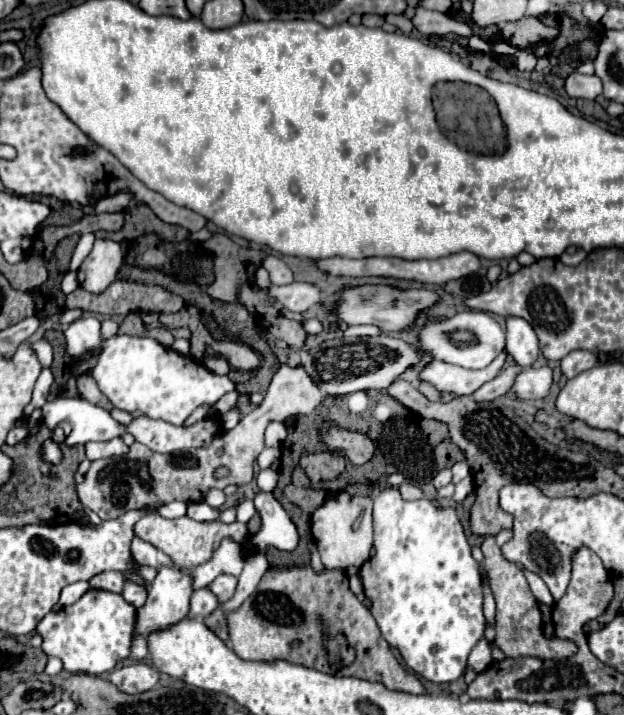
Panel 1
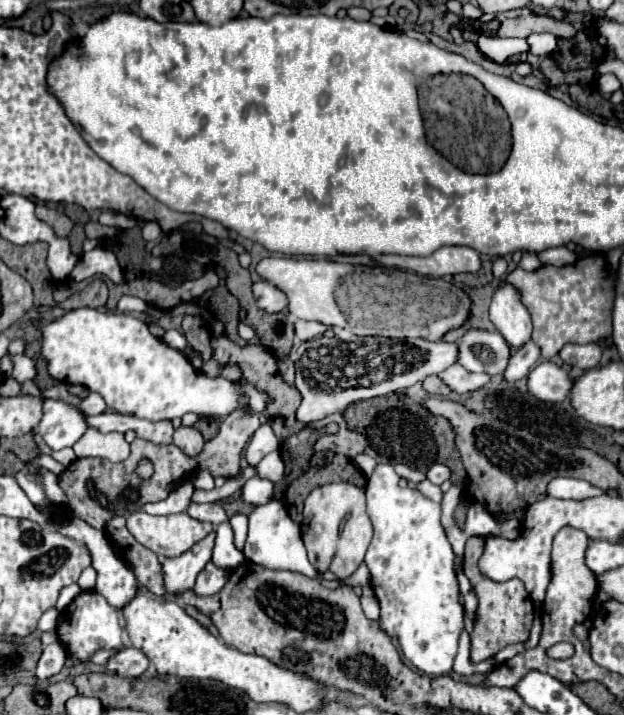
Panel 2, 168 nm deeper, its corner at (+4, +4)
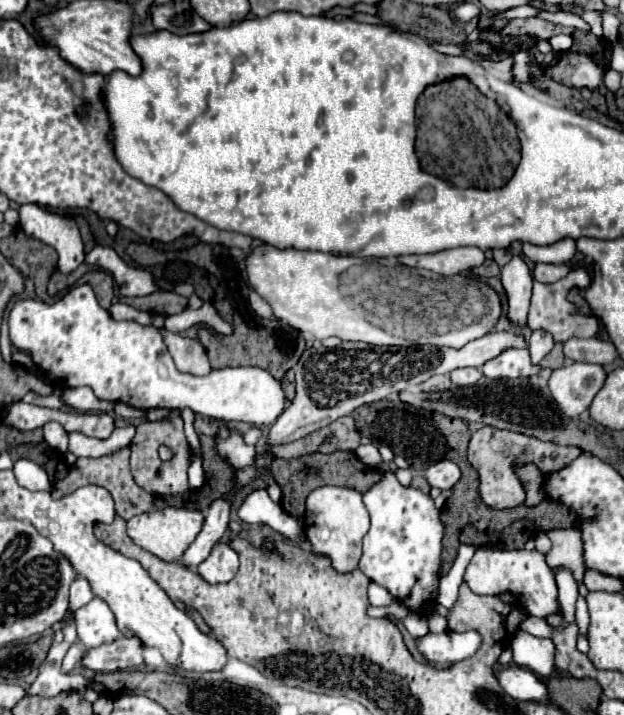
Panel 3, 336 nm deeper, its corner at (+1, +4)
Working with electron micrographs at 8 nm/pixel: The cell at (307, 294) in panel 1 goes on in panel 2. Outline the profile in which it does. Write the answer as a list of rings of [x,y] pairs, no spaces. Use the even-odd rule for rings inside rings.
[[[258,280],[252,286],[256,304],[266,310],[266,312],[284,312],[288,302],[284,292],[280,292],[280,288],[276,288],[274,284],[268,284],[268,280]]]

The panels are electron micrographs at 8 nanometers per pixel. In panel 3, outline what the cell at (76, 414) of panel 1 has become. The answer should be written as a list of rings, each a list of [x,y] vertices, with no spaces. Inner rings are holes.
[[[47,422],[43,426],[43,434],[45,434],[45,440],[49,442],[51,448],[57,448],[61,452],[67,452],[67,440],[69,440],[69,434],[57,424],[57,422]]]

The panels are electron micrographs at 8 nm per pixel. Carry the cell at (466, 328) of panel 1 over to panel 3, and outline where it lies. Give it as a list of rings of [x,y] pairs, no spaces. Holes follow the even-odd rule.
[[[509,348],[501,356],[489,360],[481,372],[487,378],[529,378],[541,372],[539,364],[531,362],[529,350]]]

